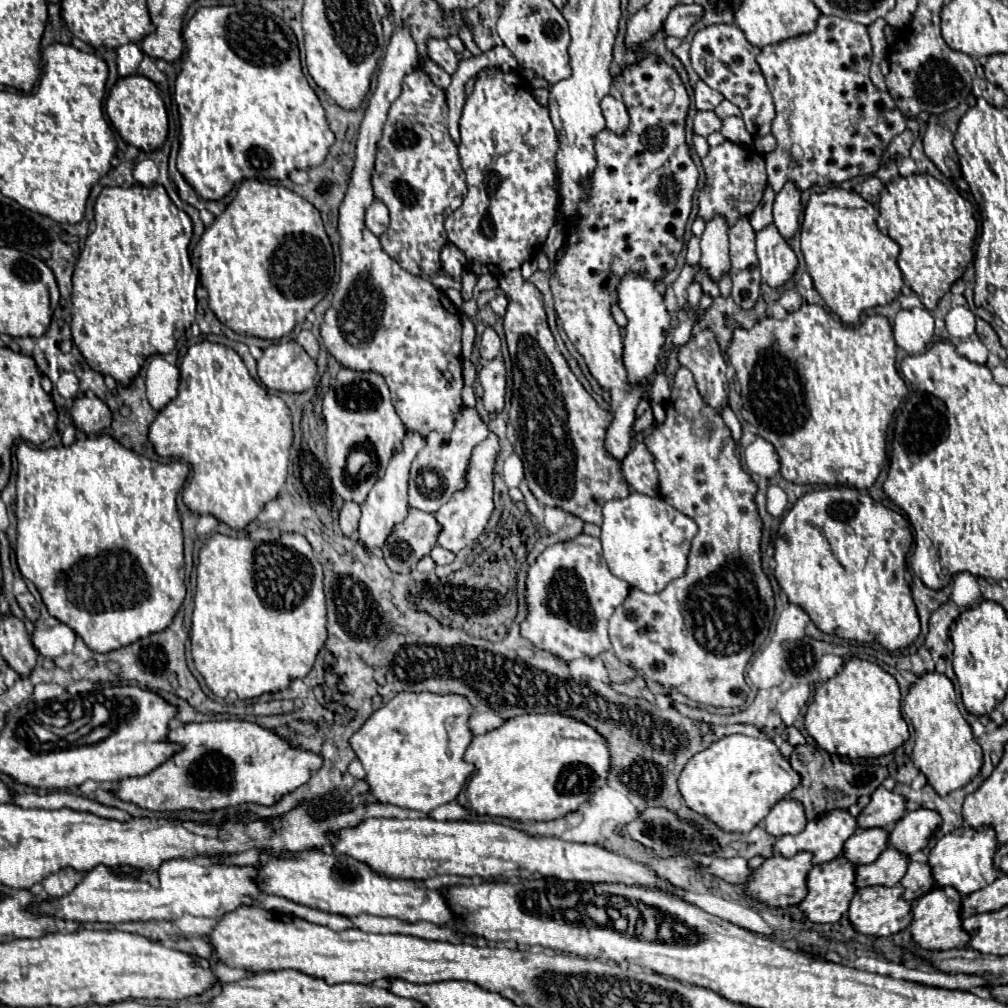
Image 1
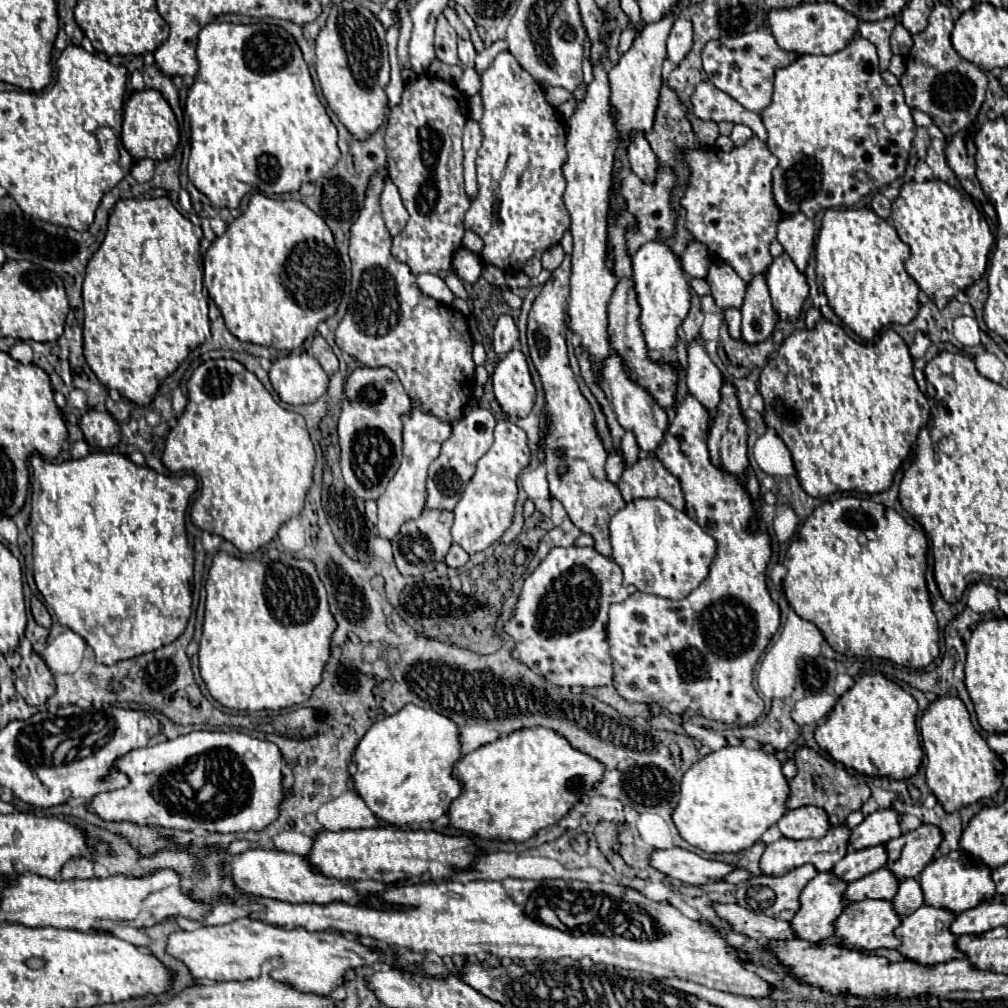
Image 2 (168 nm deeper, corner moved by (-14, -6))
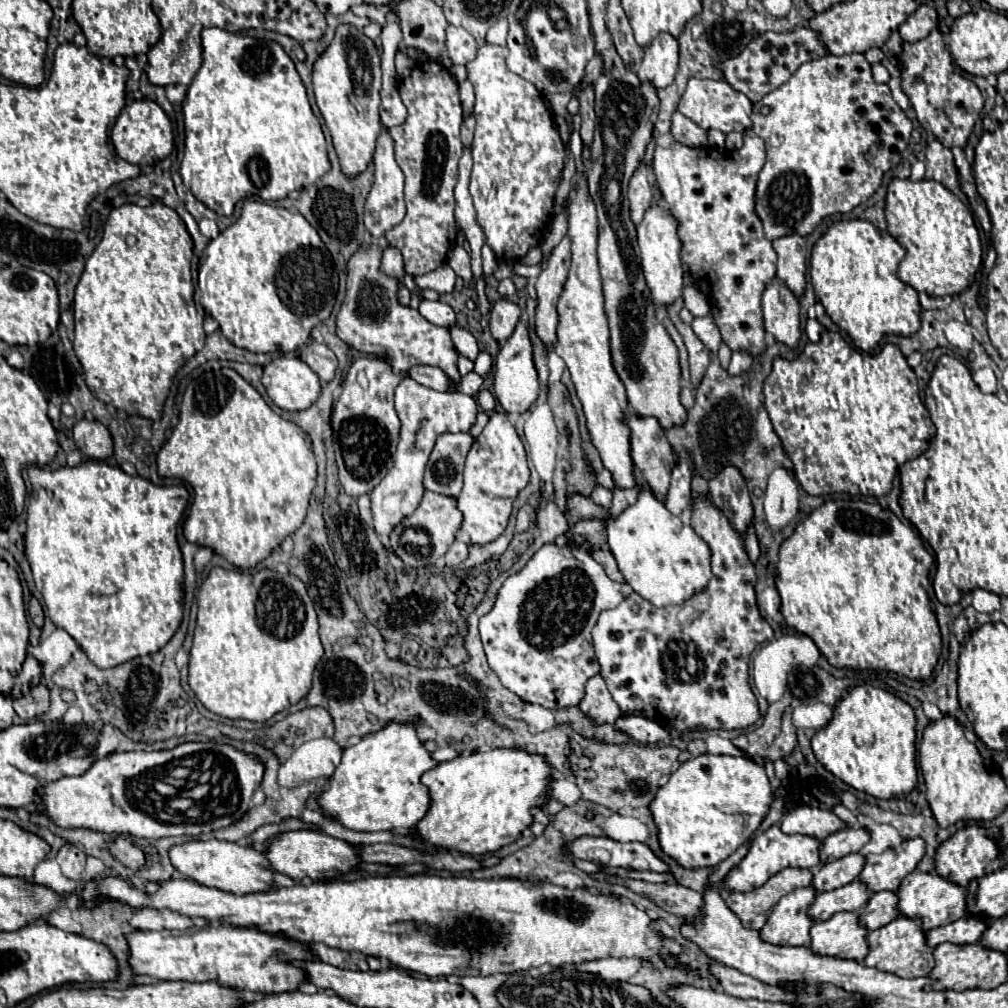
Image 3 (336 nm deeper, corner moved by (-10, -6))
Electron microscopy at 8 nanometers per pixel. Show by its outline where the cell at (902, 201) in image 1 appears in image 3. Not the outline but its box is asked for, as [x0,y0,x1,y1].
[886,178,983,296]

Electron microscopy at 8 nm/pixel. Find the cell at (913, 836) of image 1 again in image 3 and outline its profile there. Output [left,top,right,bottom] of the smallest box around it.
[860,838,926,892]

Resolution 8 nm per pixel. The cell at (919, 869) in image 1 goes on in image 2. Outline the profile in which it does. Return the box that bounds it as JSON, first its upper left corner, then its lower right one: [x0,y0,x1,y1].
[892,878,924,916]

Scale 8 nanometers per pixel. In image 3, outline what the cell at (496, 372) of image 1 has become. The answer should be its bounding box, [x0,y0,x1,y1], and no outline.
[494,322,538,414]

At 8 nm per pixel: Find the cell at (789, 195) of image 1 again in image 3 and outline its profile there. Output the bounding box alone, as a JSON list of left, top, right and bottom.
[774,234,808,296]

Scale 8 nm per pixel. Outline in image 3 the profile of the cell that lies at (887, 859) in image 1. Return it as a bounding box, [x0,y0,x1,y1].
[808,880,870,920]

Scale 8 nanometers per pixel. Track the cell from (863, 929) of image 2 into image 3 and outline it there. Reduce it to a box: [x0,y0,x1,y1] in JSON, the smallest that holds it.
[810,912,870,960]

